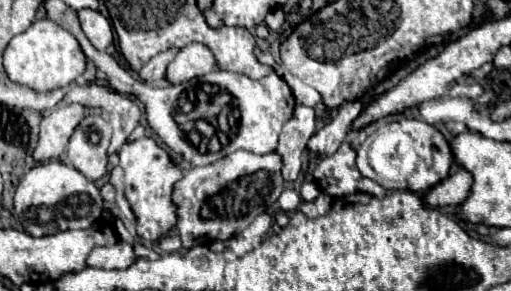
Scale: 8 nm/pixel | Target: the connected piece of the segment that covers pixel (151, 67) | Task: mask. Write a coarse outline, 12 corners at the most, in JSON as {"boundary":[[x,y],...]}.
{"boundary":[[160,52],[140,70],[146,84],[166,84],[166,68],[178,54]]}

